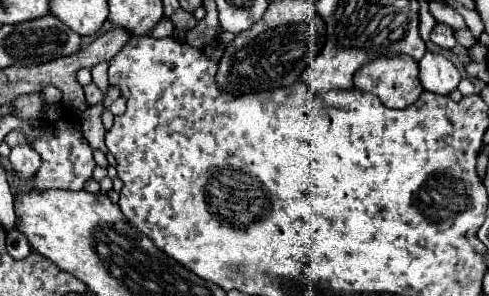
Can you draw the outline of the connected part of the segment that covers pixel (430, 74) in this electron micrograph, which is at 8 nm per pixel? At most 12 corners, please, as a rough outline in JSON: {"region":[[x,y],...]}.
{"region":[[440,54],[420,60],[424,90],[448,96],[462,76]]}

